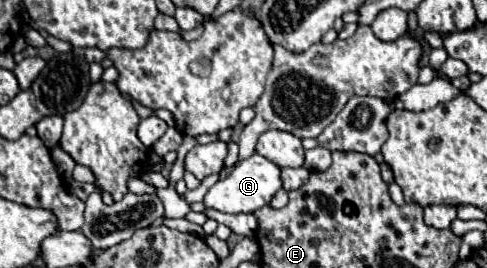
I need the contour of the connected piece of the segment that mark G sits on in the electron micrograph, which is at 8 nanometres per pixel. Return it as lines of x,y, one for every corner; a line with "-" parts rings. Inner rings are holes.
251,155
249,159
239,161
233,171
219,179
205,195
203,203
205,207
223,211
223,213
255,213
257,209
261,209
263,205
267,205
271,201
271,197
281,189
281,177
279,177
279,167
275,163
271,163
269,159
261,157
261,155

